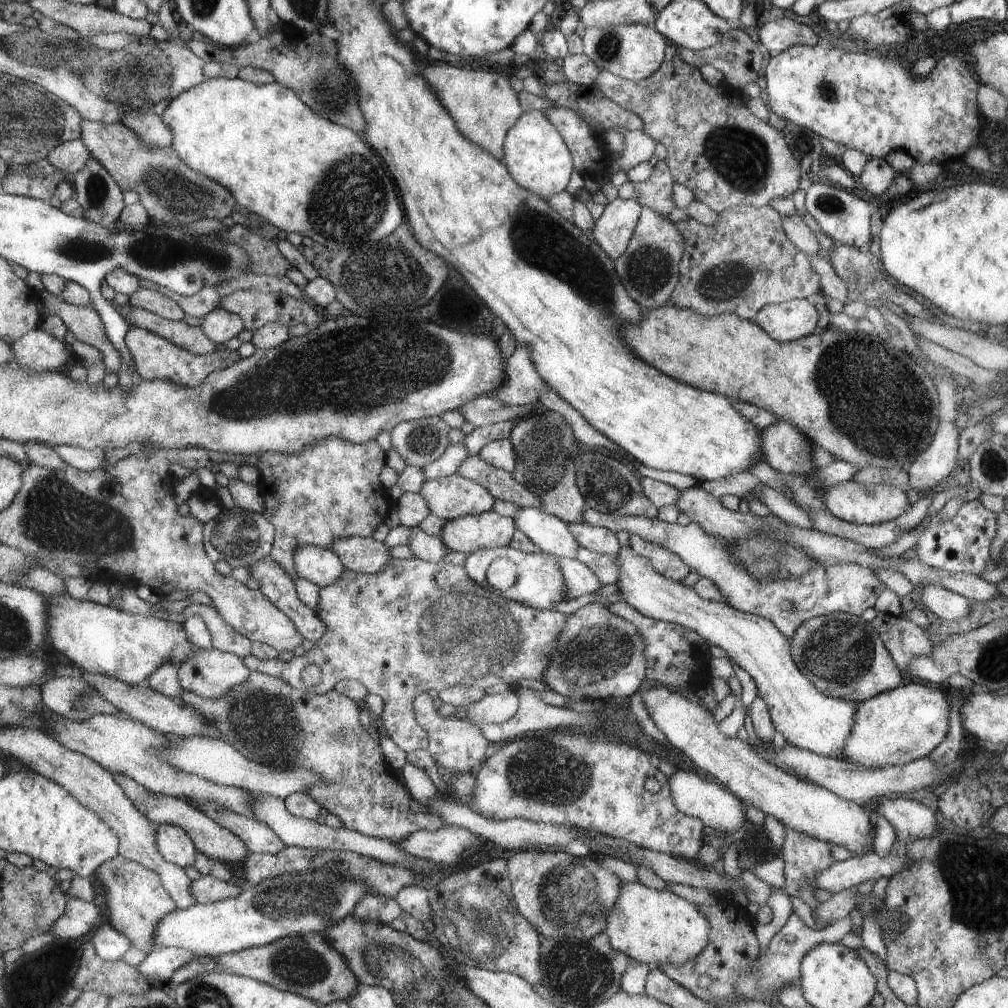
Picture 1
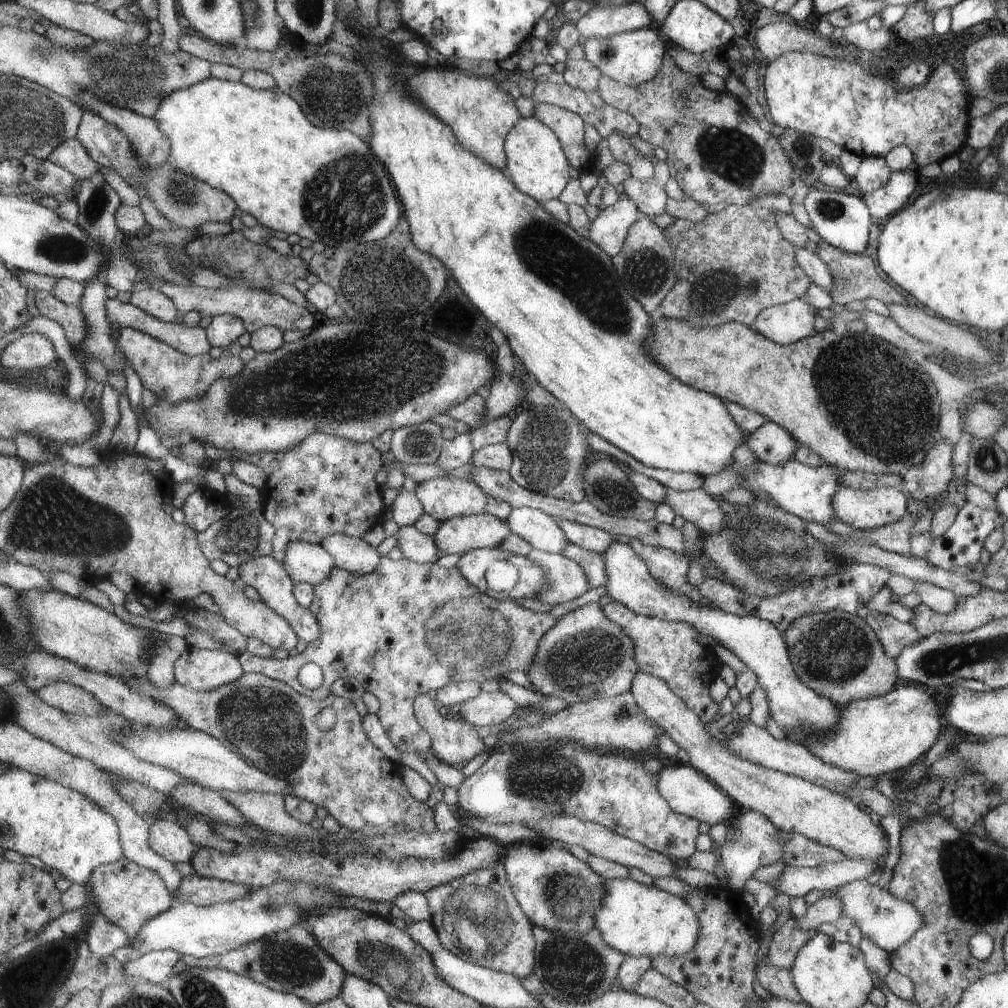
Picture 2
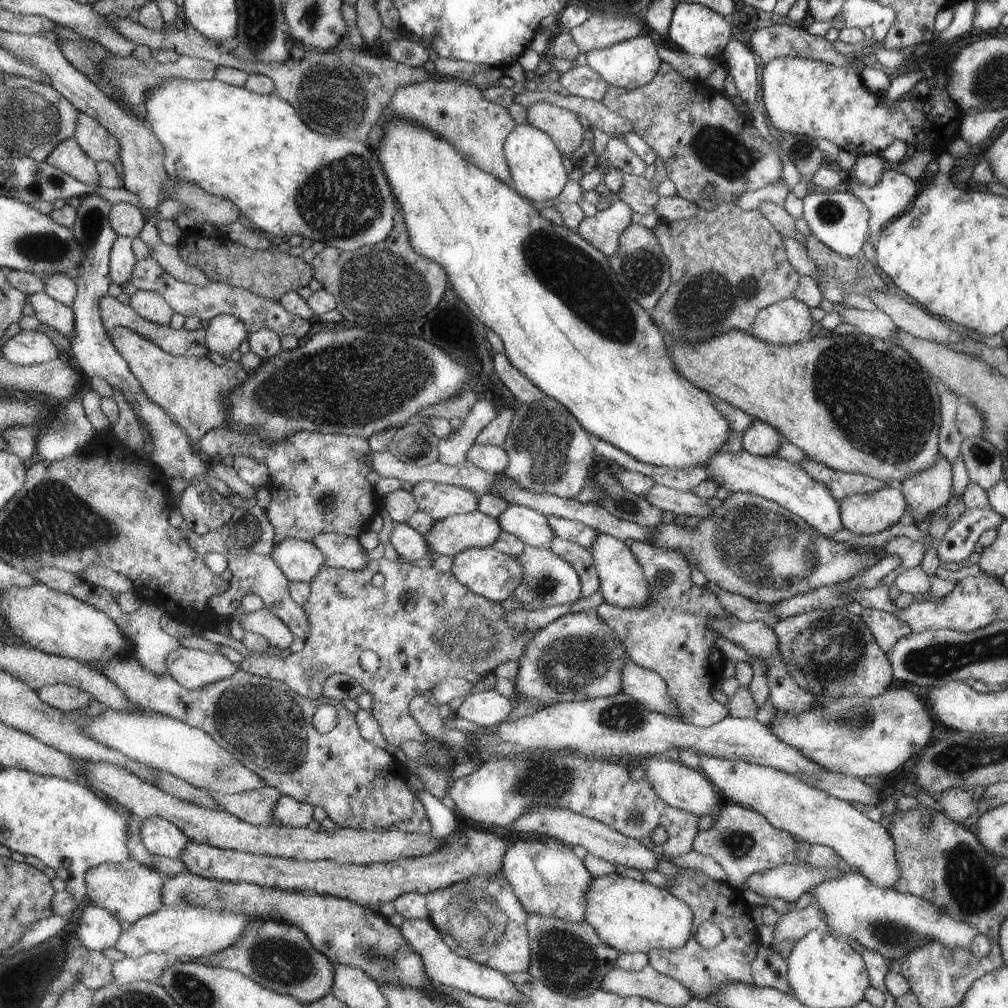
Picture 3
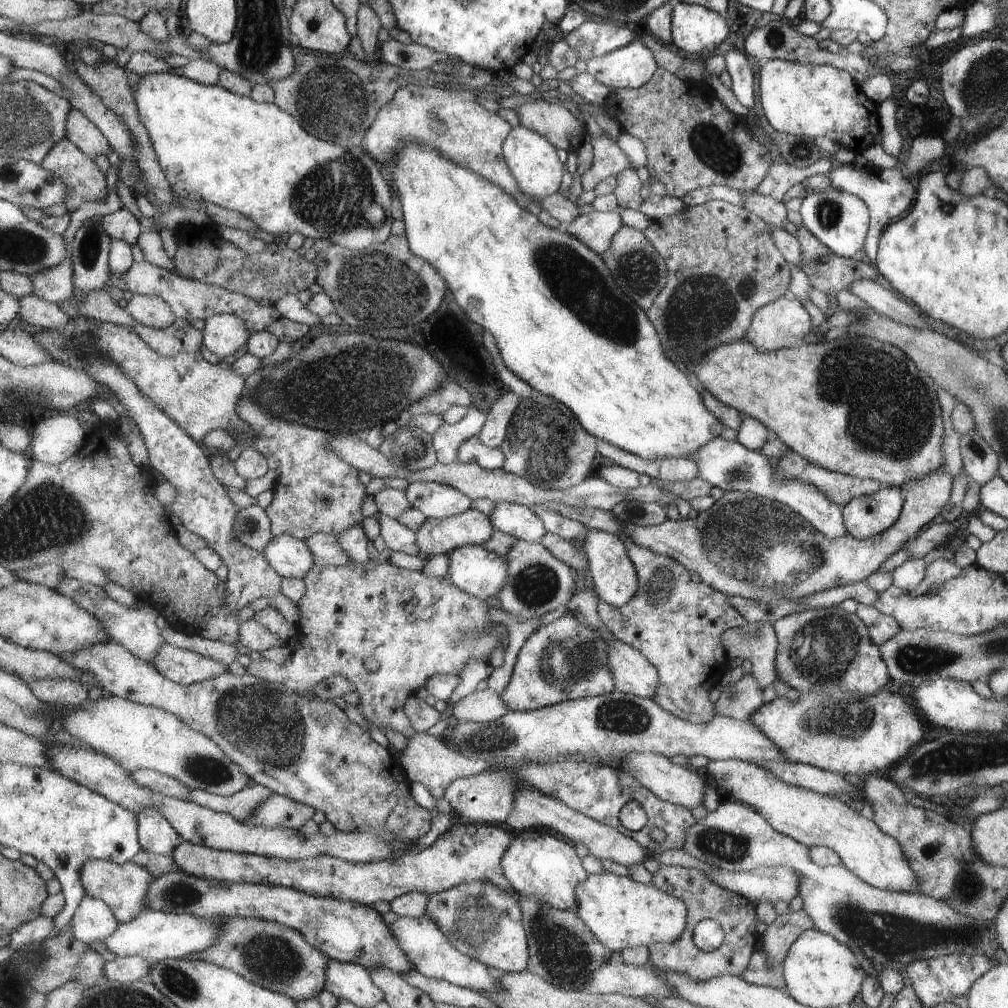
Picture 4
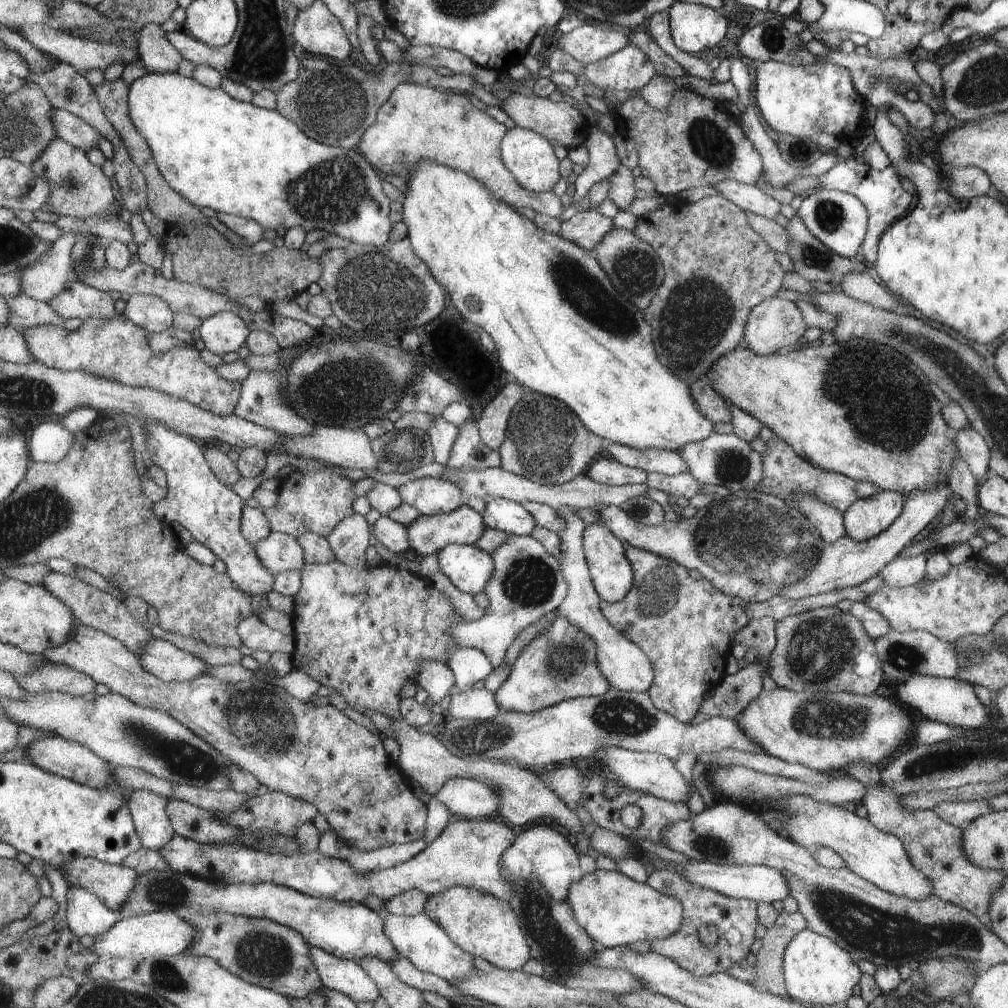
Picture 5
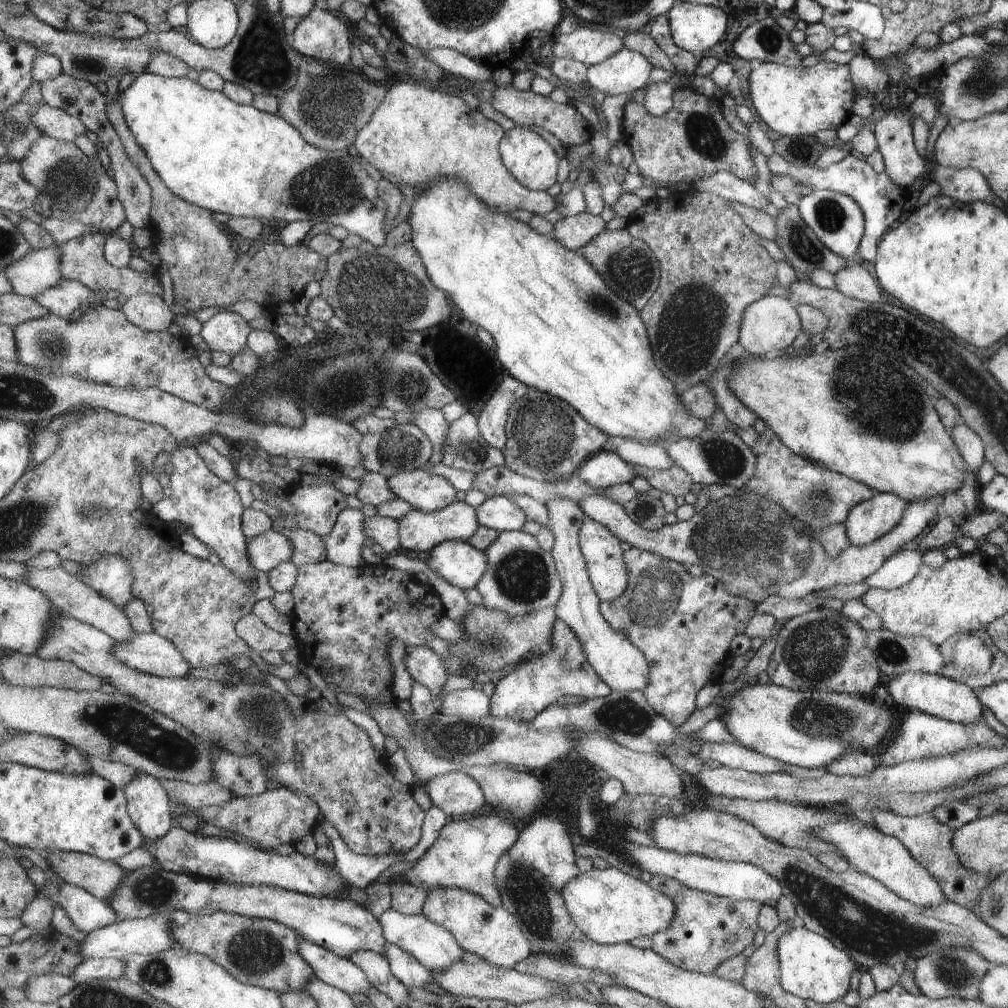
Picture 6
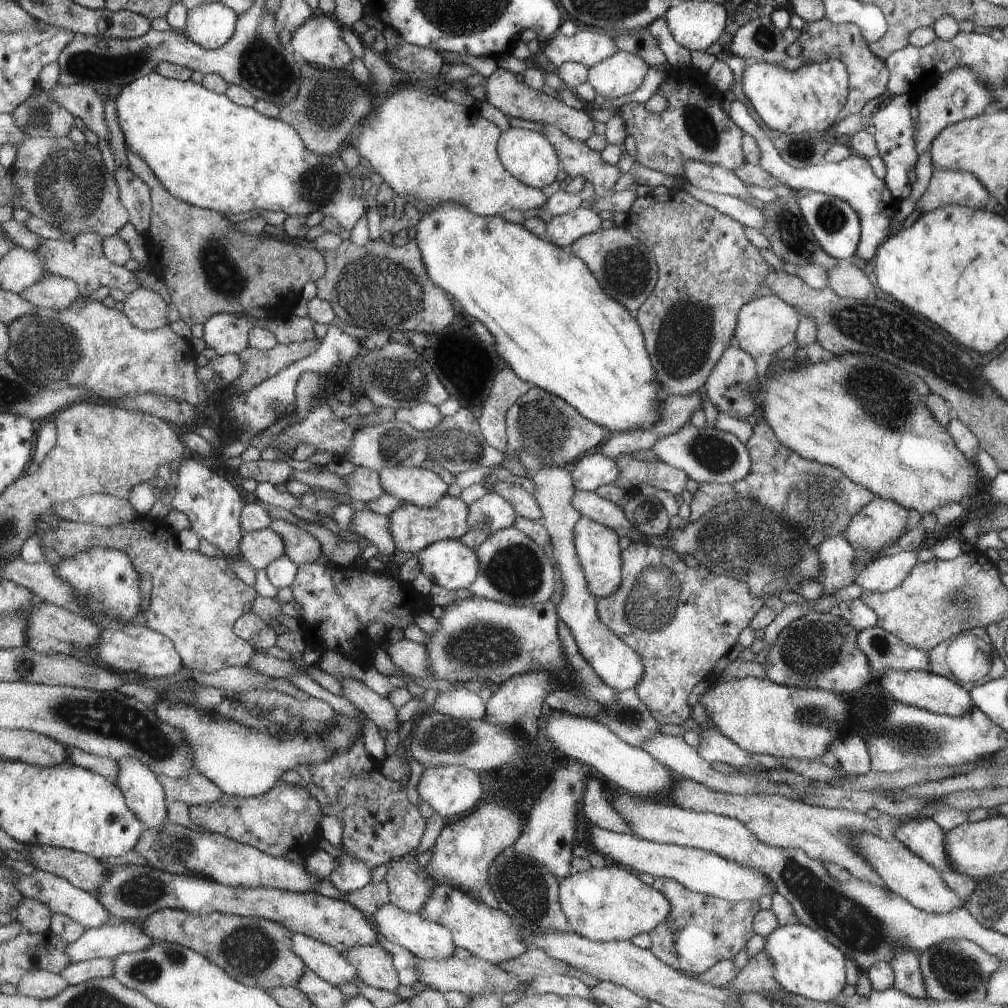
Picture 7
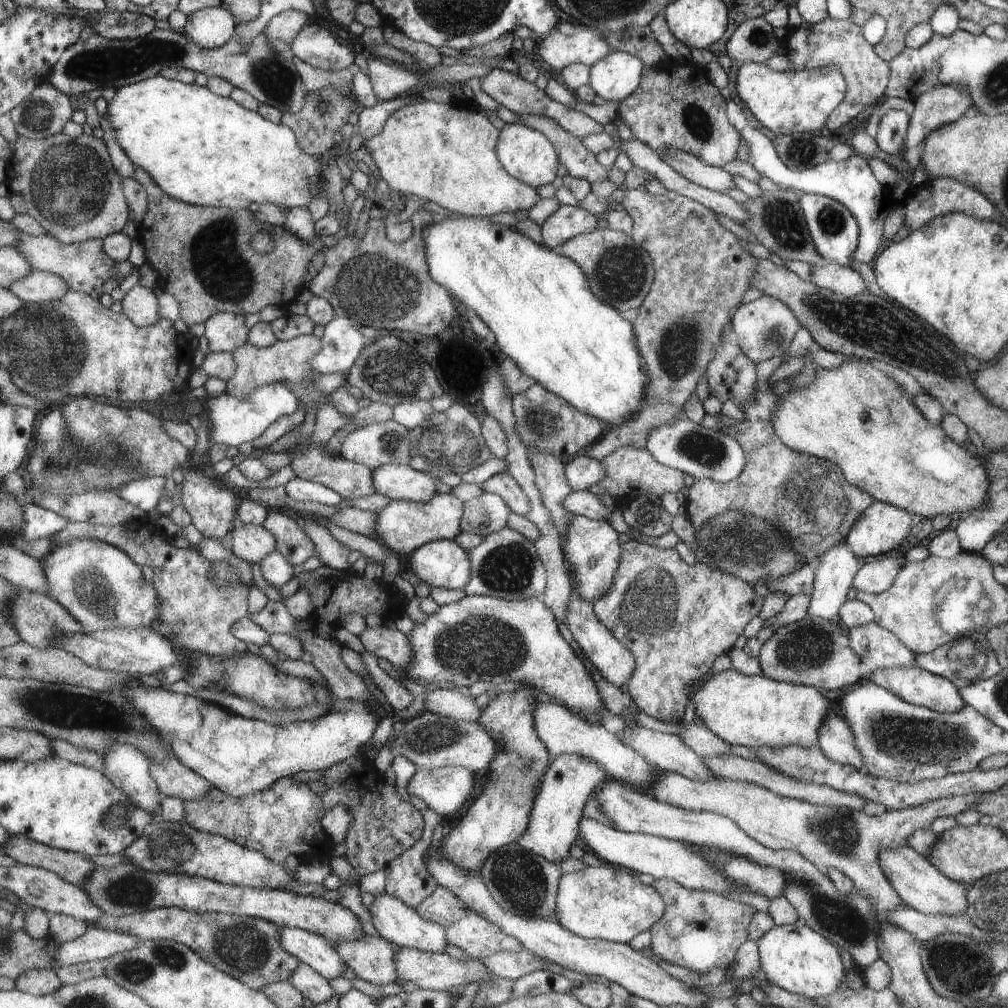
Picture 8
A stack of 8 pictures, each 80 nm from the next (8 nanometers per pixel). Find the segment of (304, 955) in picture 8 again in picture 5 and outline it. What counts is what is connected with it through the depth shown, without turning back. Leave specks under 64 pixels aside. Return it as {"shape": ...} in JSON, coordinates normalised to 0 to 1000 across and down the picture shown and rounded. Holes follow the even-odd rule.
{"shape":[[[309,939],[308,947],[310,948],[311,954],[314,957],[320,978],[342,985],[352,994],[370,994],[374,988],[378,988],[377,979],[374,978],[369,967],[355,953],[333,949],[331,946],[316,939]]]}

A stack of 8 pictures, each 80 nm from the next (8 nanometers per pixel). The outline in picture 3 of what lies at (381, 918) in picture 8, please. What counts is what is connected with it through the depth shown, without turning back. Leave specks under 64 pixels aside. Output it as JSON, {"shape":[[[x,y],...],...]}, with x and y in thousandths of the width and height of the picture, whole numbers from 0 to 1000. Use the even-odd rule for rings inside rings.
{"shape":[[[428,911],[401,912],[396,921],[402,933],[405,933],[406,938],[418,947],[423,958],[423,965],[430,975],[440,976],[499,996],[520,993],[519,987],[507,973],[501,970],[499,965],[486,961],[484,958],[479,958],[477,955],[463,949],[453,948],[452,944],[441,937]]]}

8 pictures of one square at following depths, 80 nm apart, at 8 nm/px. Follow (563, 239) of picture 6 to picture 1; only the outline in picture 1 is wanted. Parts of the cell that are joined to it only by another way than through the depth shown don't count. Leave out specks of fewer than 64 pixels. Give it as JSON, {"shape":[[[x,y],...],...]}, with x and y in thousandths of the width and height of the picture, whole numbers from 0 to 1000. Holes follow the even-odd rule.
{"shape":[[[612,195],[603,200],[589,221],[586,230],[590,239],[608,259],[619,250],[628,227],[635,216],[636,204],[631,197],[618,198]]]}

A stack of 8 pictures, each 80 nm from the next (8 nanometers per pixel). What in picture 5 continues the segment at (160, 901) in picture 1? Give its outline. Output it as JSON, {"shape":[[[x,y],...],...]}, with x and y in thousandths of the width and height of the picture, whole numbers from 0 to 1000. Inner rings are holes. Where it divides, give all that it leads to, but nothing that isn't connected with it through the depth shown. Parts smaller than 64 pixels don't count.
{"shape":[[[74,850],[65,865],[69,879],[89,883],[115,904],[121,903],[139,870],[132,861],[92,850]]]}

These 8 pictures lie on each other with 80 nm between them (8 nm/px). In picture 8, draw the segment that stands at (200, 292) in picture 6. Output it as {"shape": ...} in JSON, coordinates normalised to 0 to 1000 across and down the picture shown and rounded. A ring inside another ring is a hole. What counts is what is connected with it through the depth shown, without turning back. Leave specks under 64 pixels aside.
{"shape":[[[134,165],[132,177],[144,185],[149,194],[146,212],[138,222],[138,242],[145,258],[157,268],[160,282],[179,300],[180,316],[188,326],[191,322],[203,321],[206,315],[215,311],[253,312],[267,302],[274,305],[287,303],[302,286],[299,278],[305,272],[309,256],[315,250],[314,242],[300,239],[281,223],[266,224],[259,221],[246,206],[204,205],[169,195],[151,173],[138,165]],[[257,229],[265,229],[273,237],[273,246],[268,251],[259,252],[251,246],[249,239]]]}

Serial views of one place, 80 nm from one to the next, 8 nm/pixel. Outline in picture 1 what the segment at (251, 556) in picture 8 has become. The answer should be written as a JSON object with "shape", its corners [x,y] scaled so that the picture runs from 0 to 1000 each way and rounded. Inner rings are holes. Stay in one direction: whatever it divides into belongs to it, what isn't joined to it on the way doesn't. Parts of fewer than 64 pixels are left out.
{"shape":[[[299,541],[292,550],[297,573],[305,574],[317,582],[330,579],[344,564],[338,553],[327,544]]]}

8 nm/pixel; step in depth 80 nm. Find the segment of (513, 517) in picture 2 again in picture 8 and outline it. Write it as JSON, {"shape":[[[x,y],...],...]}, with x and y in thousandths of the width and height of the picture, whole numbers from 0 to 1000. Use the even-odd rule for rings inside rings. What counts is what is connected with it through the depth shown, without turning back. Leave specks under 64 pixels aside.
{"shape":[[[478,488],[460,499],[456,528],[481,533],[501,523],[506,508],[500,495],[489,489]]]}

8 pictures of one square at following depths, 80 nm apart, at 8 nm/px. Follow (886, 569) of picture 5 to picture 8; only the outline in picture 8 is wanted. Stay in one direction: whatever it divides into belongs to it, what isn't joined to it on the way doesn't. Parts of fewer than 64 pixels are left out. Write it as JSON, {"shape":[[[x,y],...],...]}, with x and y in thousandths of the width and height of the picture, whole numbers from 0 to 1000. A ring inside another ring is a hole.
{"shape":[[[887,548],[887,551],[881,554],[853,559],[845,573],[844,581],[857,588],[875,588],[885,579],[893,566],[891,555],[895,553],[897,554],[896,551]]]}

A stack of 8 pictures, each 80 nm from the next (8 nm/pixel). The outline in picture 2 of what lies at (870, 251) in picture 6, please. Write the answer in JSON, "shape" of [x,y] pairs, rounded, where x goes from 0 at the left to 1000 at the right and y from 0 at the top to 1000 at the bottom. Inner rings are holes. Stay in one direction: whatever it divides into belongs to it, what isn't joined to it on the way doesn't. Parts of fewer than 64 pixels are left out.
{"shape":[[[907,168],[886,170],[873,188],[863,191],[854,191],[862,208],[865,209],[865,219],[872,224],[872,218],[882,216],[886,211],[896,206],[908,188]]]}

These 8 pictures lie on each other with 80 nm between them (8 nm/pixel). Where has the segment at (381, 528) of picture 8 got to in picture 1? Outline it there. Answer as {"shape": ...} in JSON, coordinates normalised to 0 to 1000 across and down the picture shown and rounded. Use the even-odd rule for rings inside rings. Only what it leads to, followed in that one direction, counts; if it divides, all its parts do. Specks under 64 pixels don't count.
{"shape":[[[485,506],[442,517],[435,533],[443,546],[464,551],[473,545],[503,543],[512,527],[508,514]]]}

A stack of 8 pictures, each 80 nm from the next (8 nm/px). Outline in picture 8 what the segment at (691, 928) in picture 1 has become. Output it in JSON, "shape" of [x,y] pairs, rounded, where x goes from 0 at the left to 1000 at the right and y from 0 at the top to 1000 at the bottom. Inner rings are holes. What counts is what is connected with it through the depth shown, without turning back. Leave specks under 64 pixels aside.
{"shape":[[[603,856],[581,859],[572,865],[558,866],[552,887],[551,907],[556,918],[568,927],[583,932],[622,936],[658,909],[658,891],[646,878],[628,875],[628,867]]]}

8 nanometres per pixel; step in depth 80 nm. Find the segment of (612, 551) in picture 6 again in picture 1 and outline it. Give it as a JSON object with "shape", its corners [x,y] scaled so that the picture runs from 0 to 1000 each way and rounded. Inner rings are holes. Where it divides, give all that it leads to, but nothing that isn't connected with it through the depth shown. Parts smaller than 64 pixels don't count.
{"shape":[[[618,541],[613,544],[609,552],[613,572],[609,577],[617,595],[627,601],[634,609],[653,616],[660,616],[668,621],[684,622],[699,635],[700,641],[713,641],[719,645],[721,651],[736,663],[749,676],[751,687],[763,700],[763,706],[769,724],[776,728],[779,736],[796,743],[807,745],[812,749],[818,749],[827,753],[837,752],[835,742],[841,728],[845,724],[845,712],[848,711],[848,695],[839,695],[814,688],[810,682],[803,677],[803,674],[791,665],[790,658],[786,654],[785,635],[775,629],[768,618],[763,614],[752,612],[737,606],[729,605],[720,598],[699,595],[687,584],[677,578],[668,577],[656,571],[647,563],[643,555],[628,548],[627,544]]]}

